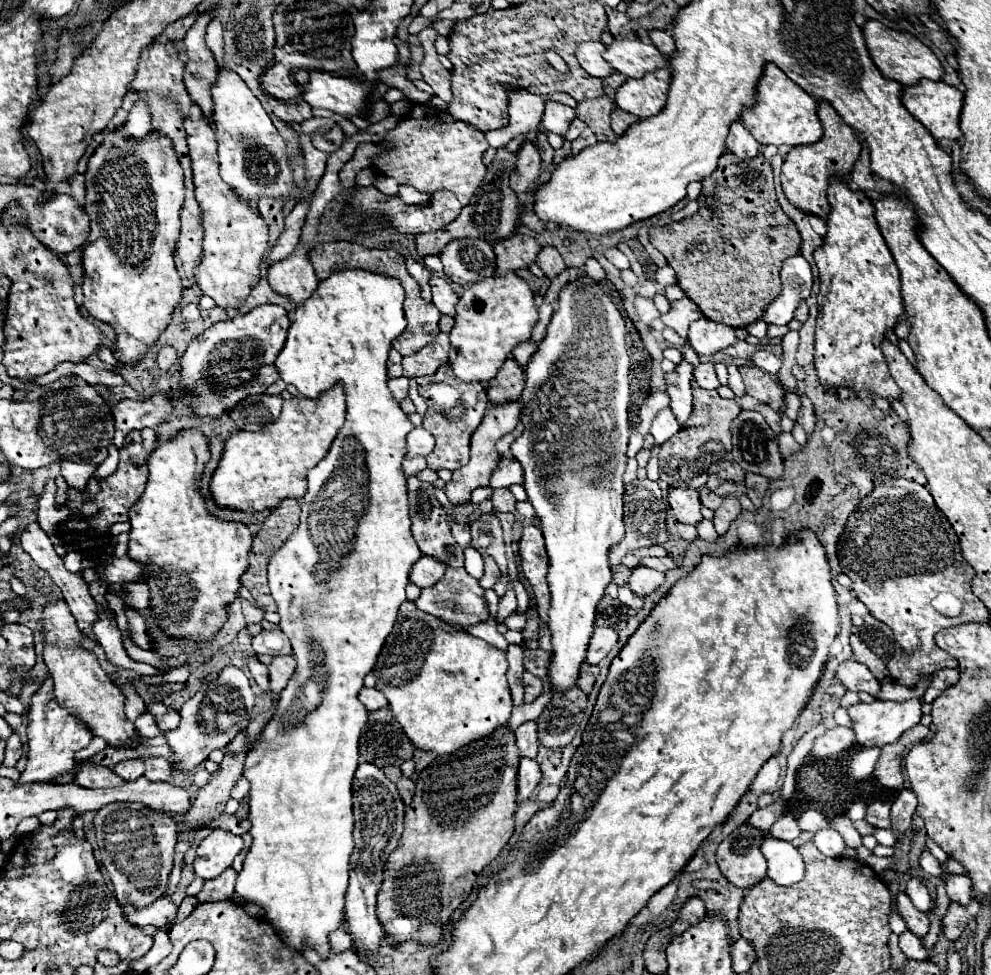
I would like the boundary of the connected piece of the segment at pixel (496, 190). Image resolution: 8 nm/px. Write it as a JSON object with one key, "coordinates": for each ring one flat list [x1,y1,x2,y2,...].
{"coordinates":[[498,149,496,157,492,159,492,163,488,165,486,177,480,185,480,189,476,191,476,195,472,199,476,199,476,203,470,203,466,207,462,207,458,219,454,219,448,227,436,231,436,233,424,233,424,235,416,235,416,249,420,257,426,255,440,255,440,251,454,239,466,239,466,237,480,237,486,239,490,243,496,243,500,239,506,239,512,235,512,231,516,229,516,221,518,221,518,213,520,213,520,199,518,195,508,187,508,171,512,171,512,165,516,165,516,155,508,153,506,149]]}

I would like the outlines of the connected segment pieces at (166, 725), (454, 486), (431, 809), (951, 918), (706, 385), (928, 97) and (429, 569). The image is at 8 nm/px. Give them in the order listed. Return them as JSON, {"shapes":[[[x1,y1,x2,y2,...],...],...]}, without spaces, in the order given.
{"shapes":[[[168,711,166,715,162,715,162,717,156,717,156,723,158,723,158,727,160,727,162,731,168,731,168,729,174,729,174,727,178,727,178,719,180,719,178,711]],[[506,401,506,403,500,403,500,405,490,403,488,405,480,427,472,433,472,439,470,439,470,461,464,467,452,471,452,479,446,483,444,493,448,495,448,499,450,499,452,505,468,503,470,501,470,491,488,485,490,475,498,467,498,461,500,461,500,455,496,451,496,441,502,435,510,433,518,425,518,421,520,421,520,403,518,401]],[[500,727,498,731,494,731,492,735,470,743,468,747,462,747,450,755,442,755,436,757,416,779,416,793,412,803,406,809,406,817,404,817,404,833,398,839,398,847,392,851,392,855,388,857,386,865,384,865,384,881,382,881,382,889,378,891,378,903,376,903,376,915,382,923,382,929,386,931,386,935,390,935,390,943,404,943,404,941,416,941,420,945,438,945,442,941,442,929,444,925,450,921,452,913,460,907,460,903,470,895,476,877,480,875,480,871,498,857,498,853,504,849,504,845,508,843,508,839,514,833,514,811,516,811,516,759,520,759,516,743,514,743,514,735,504,727]],[[950,903,948,911,946,911,944,919,942,919,946,939,956,941,960,937,960,933,966,929,966,925,970,923,970,919,972,919,972,915,964,907,960,907,956,903]],[[700,363,694,369,694,379,696,379,698,387,702,387,702,389,716,389,718,387,718,379,716,379,712,363]],[[922,79,918,85,904,87,902,103,934,135,934,139,960,139,962,137,962,131,958,125,960,109,962,109,962,91,958,91,956,87,944,81]],[[422,555,410,571,410,581,416,583,418,587,430,587,444,575,444,569,446,569,446,563,442,563,440,559]]]}

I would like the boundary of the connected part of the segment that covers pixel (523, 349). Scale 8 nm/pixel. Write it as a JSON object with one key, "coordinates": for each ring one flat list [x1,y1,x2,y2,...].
{"coordinates":[[530,337,526,343,520,343,518,347,514,347,512,355,518,359,520,367,524,367,524,365,528,363,528,359,534,355,534,351,536,351,536,347,534,347,534,339]]}

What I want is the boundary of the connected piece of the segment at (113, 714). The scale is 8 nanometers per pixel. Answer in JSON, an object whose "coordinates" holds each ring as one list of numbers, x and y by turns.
{"coordinates":[[50,599,44,607,44,663,48,665,54,681,54,699,64,709,70,711,76,719,80,719,96,737,102,737,112,747,122,749,138,749,146,745,164,745,164,735,146,739,142,737,134,723,124,715,124,693,110,681,106,671,100,667,96,655,84,647,80,647,80,629,68,611,64,599]]}

